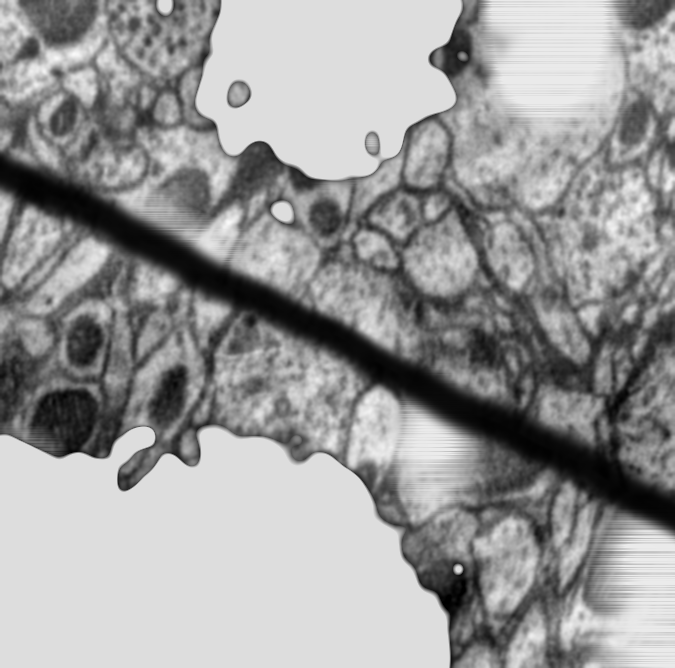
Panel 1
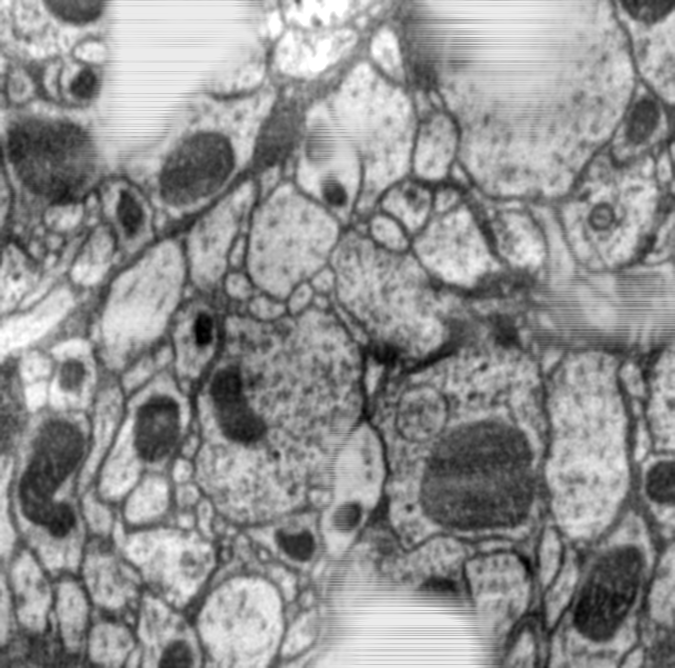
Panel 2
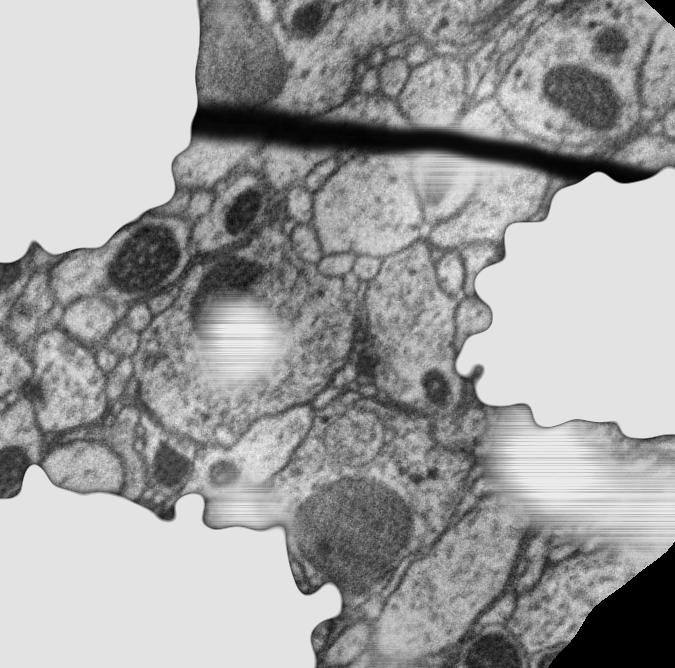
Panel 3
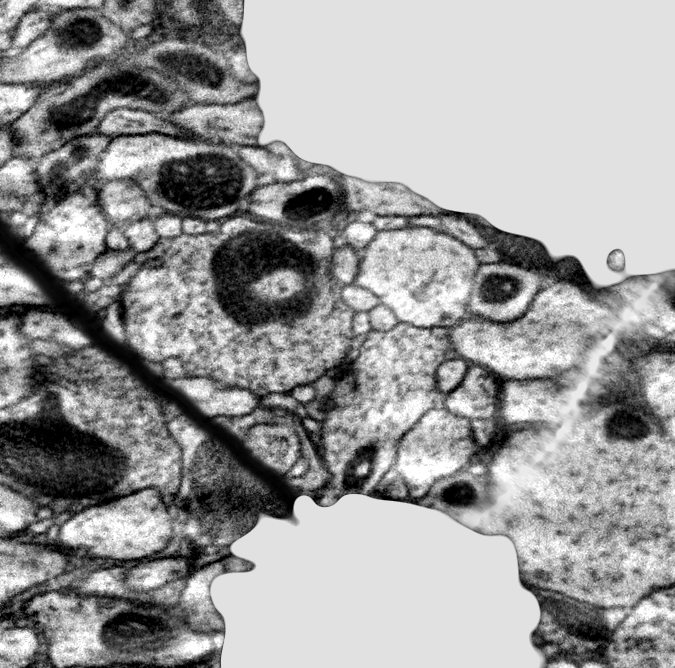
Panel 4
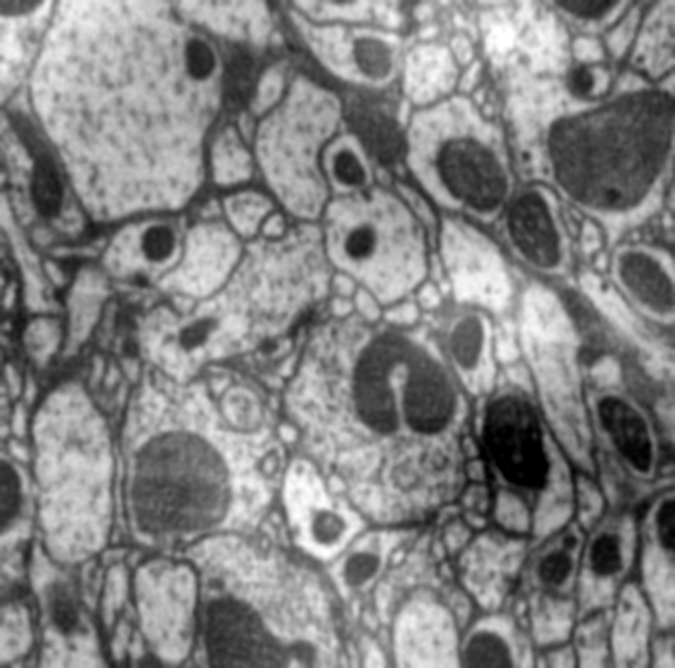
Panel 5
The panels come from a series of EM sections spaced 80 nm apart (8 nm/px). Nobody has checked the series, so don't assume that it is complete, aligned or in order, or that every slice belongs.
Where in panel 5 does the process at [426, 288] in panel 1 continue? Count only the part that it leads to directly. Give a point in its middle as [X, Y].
[212, 251]

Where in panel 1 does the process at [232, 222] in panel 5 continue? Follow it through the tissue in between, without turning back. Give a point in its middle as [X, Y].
[399, 213]

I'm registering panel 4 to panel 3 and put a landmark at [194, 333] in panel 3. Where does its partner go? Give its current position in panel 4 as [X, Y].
[205, 264]

